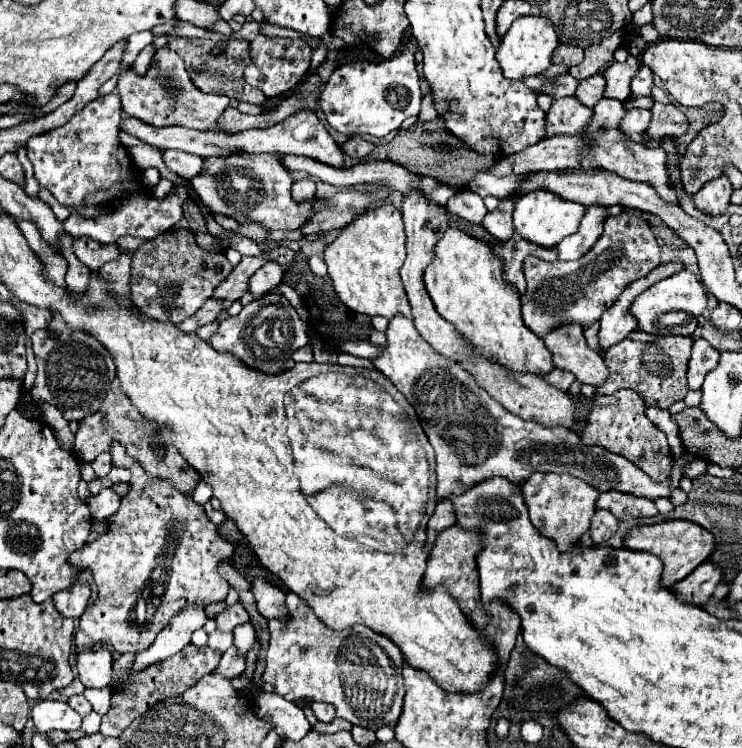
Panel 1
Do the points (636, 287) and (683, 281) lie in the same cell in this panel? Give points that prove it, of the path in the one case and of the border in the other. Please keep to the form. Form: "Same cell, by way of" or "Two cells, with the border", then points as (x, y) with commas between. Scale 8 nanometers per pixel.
Two cells, with the border (631, 314), (630, 308), (633, 301), (643, 291), (649, 289), (657, 281), (663, 280), (665, 277), (671, 277), (671, 275), (684, 270)

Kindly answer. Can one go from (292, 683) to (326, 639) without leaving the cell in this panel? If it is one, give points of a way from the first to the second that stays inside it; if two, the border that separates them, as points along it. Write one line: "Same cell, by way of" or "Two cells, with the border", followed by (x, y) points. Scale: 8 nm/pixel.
Same cell, by way of (314, 663)

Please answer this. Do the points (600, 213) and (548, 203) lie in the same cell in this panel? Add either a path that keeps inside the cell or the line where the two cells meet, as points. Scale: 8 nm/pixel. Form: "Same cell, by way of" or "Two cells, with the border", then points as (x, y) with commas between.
Two cells, with the border (556, 247), (565, 237), (574, 235), (577, 232), (577, 229), (579, 228), (579, 223), (582, 221), (582, 218), (586, 217), (587, 215), (587, 209)

